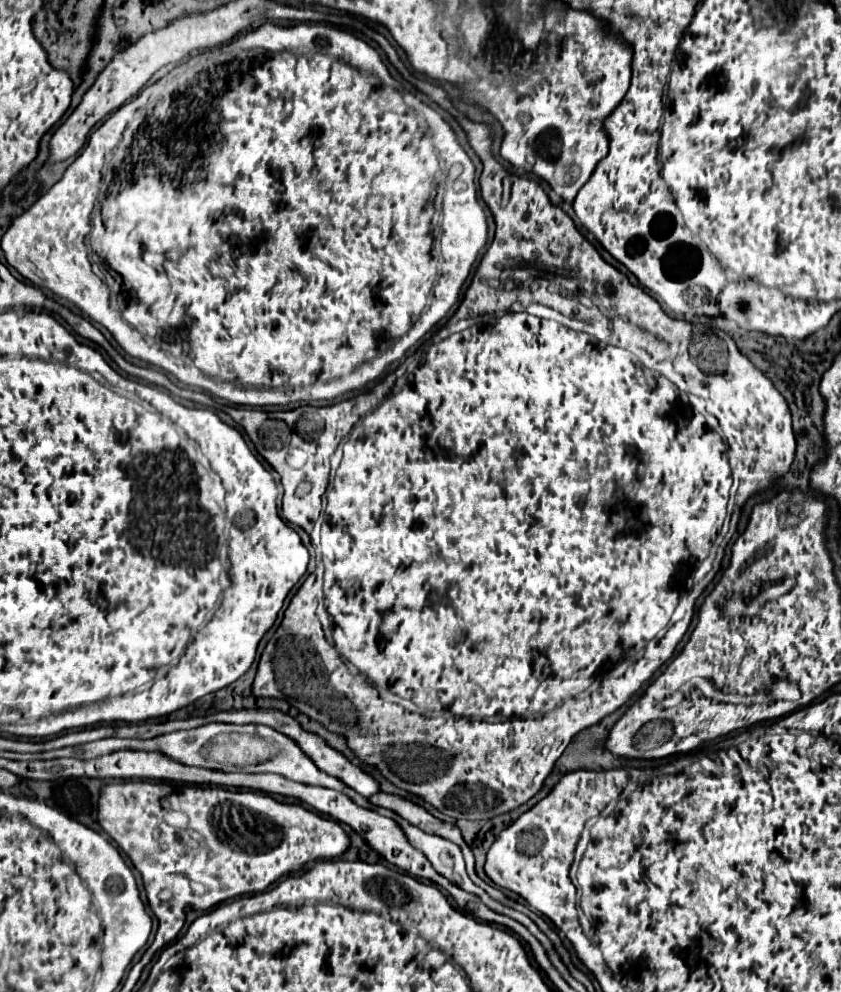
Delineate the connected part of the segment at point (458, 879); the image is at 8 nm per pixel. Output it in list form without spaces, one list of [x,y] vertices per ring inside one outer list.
[[[399,815],[395,819],[401,825],[401,829],[405,831],[409,843],[413,847],[421,849],[427,855],[427,859],[433,863],[433,867],[437,869],[437,873],[441,873],[449,881],[457,883],[465,891],[475,893],[475,895],[481,897],[481,887],[477,887],[469,879],[469,875],[465,871],[465,861],[463,861],[463,855],[461,855],[459,845],[451,843],[449,839],[443,839],[443,837],[437,837],[437,835],[429,835],[429,833],[417,829],[415,825],[409,825],[409,821],[405,821]]]

